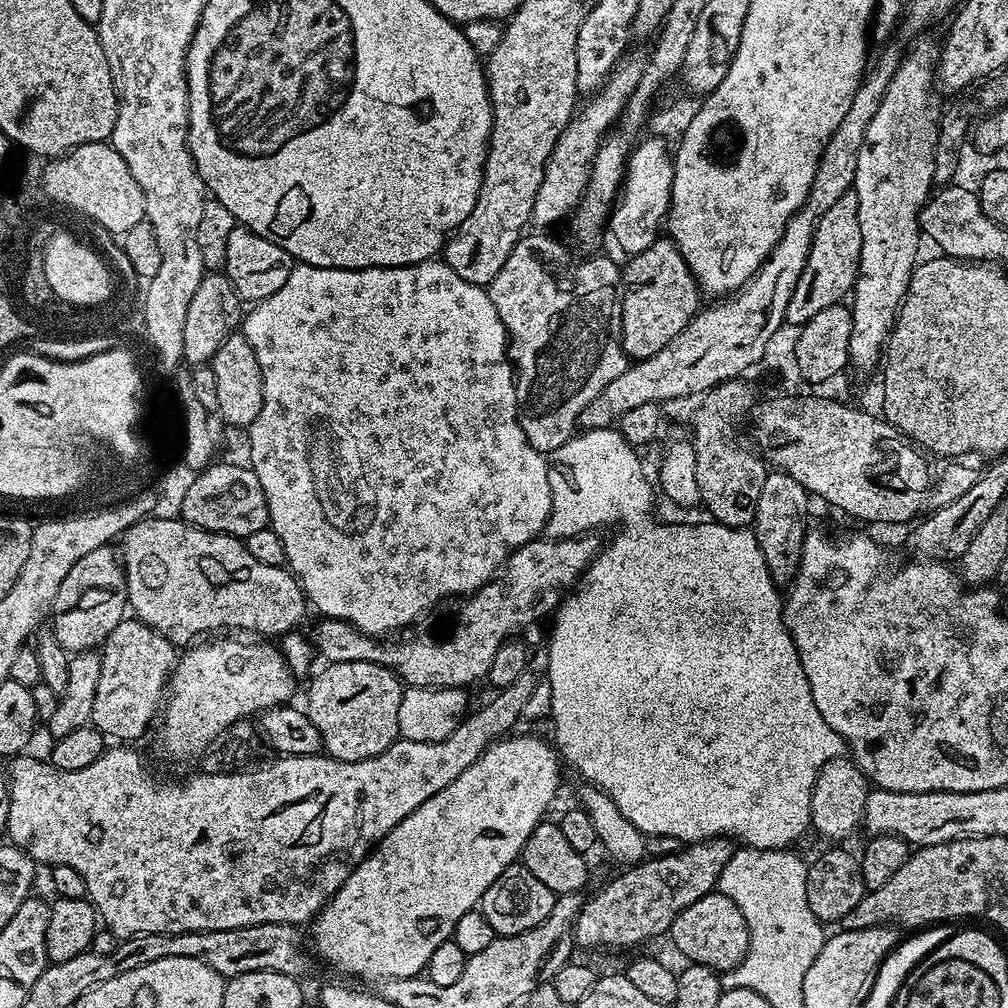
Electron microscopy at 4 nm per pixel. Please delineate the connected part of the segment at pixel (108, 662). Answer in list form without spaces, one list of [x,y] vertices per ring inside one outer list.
[[[125,618],[120,621],[114,630],[104,640],[100,661],[102,674],[98,674],[98,690],[94,693],[94,710],[91,723],[97,730],[104,733],[105,737],[116,742],[136,742],[140,735],[148,728],[152,719],[157,719],[162,708],[162,701],[166,696],[166,689],[178,659],[177,649],[168,641],[161,632],[156,632],[148,624],[135,618]]]

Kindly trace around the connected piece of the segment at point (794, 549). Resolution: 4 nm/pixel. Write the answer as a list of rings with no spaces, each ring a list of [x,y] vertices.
[[[769,471],[761,497],[758,498],[758,510],[755,512],[755,523],[752,526],[758,538],[759,549],[766,558],[767,570],[778,586],[791,583],[800,568],[801,548],[808,530],[803,520],[810,494],[800,482],[785,472]]]

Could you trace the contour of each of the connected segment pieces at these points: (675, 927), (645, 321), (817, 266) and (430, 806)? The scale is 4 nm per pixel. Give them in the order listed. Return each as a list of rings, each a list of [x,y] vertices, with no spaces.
[[[718,890],[708,892],[698,902],[693,902],[691,906],[686,906],[674,918],[670,929],[672,944],[685,956],[685,961],[701,964],[707,968],[712,968],[718,974],[730,971],[734,966],[746,958],[746,950],[750,942],[750,934],[746,926],[746,918],[742,918],[742,910],[726,898]]]
[[[671,238],[655,240],[637,256],[627,257],[626,263],[622,268],[623,283],[640,285],[623,293],[620,345],[633,361],[645,360],[658,354],[695,318],[702,307],[702,293],[690,266],[686,266],[686,258],[682,258]]]
[[[853,190],[842,194],[826,214],[816,223],[814,238],[810,246],[810,254],[806,258],[806,266],[802,266],[802,274],[798,274],[798,282],[790,294],[790,304],[784,311],[785,321],[789,325],[802,326],[826,310],[826,306],[841,303],[856,287],[856,278],[860,271],[860,255],[862,254],[862,229],[858,227],[858,194]]]
[[[512,734],[493,742],[476,761],[470,766],[466,766],[466,770],[462,770],[462,774],[458,774],[458,778],[454,778],[454,782],[450,782],[450,786],[438,790],[438,794],[434,794],[434,798],[426,798],[426,802],[422,802],[422,806],[418,806],[418,810],[406,814],[406,818],[402,818],[402,822],[398,822],[394,826],[394,830],[390,830],[390,834],[383,836],[375,848],[364,857],[364,861],[352,871],[350,878],[346,878],[346,882],[342,882],[342,886],[329,898],[322,911],[310,924],[312,944],[322,959],[337,964],[342,971],[349,972],[352,976],[373,976],[376,982],[418,976],[427,969],[430,954],[434,954],[434,950],[438,950],[438,946],[442,946],[442,942],[452,939],[454,930],[458,926],[458,918],[462,918],[462,914],[473,911],[479,905],[482,894],[486,894],[486,890],[490,886],[494,886],[494,878],[498,878],[498,874],[502,874],[502,870],[506,870],[506,866],[515,864],[521,859],[530,834],[534,834],[534,830],[545,819],[544,811],[551,806],[552,799],[555,798],[556,791],[560,788],[562,760],[557,749],[549,741],[548,745],[546,741],[539,740],[536,736],[516,735]]]

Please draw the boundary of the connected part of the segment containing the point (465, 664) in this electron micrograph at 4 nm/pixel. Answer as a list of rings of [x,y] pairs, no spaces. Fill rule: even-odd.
[[[590,531],[584,533],[583,536],[569,536],[567,538],[537,538],[530,542],[526,542],[518,550],[514,550],[511,556],[508,557],[506,571],[503,575],[499,578],[493,578],[489,584],[483,584],[475,594],[469,594],[463,597],[463,599],[457,603],[460,605],[453,610],[452,616],[445,618],[444,624],[436,624],[433,628],[426,629],[425,632],[416,632],[413,636],[404,636],[408,634],[400,634],[395,638],[380,639],[374,636],[367,636],[362,630],[358,630],[353,624],[346,622],[345,620],[329,620],[324,618],[319,621],[321,624],[316,628],[317,645],[315,644],[315,647],[318,649],[318,652],[318,647],[320,647],[321,654],[325,656],[323,659],[330,664],[337,664],[338,662],[374,662],[375,664],[380,664],[383,668],[389,668],[391,672],[395,672],[396,675],[400,677],[401,681],[410,688],[454,688],[457,690],[463,690],[467,684],[472,684],[475,680],[483,681],[485,677],[487,677],[490,666],[494,662],[494,654],[498,654],[500,647],[506,643],[513,634],[520,634],[520,631],[522,631],[527,624],[532,624],[535,620],[542,619],[543,616],[551,617],[553,613],[555,613],[556,609],[560,606],[560,601],[576,587],[580,577],[583,576],[584,572],[591,566],[592,561],[595,560],[600,552],[602,540],[599,540],[596,536],[599,535],[597,535],[595,531]]]

